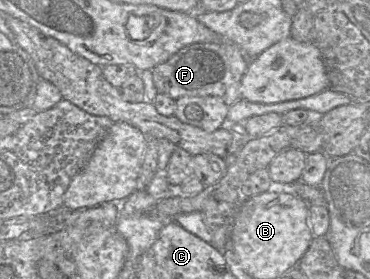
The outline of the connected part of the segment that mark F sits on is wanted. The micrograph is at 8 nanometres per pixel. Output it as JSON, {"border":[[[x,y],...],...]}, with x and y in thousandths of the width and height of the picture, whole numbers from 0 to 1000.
{"border":[[[600,136],[576,154],[524,154],[465,197],[411,247],[414,294],[427,333],[470,358],[492,344],[581,344],[616,380],[651,348],[651,287],[670,240],[651,172]]]}

